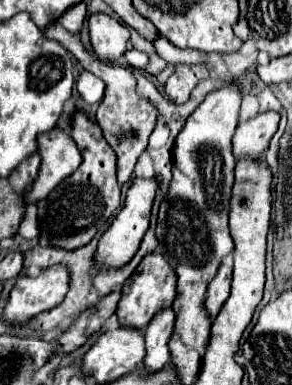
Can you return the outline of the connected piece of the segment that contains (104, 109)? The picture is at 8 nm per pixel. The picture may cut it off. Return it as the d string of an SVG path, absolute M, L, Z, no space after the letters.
M53 23L51 27L45 29L45 35L49 39L55 39L59 41L69 53L73 53L77 57L77 61L87 69L91 71L93 75L97 75L105 85L105 97L97 109L97 123L107 139L107 143L111 145L111 149L115 151L117 155L117 179L119 179L119 185L127 183L133 175L133 167L139 159L139 155L145 151L147 147L147 139L155 127L155 119L157 119L157 109L147 103L145 99L141 99L137 93L135 93L135 77L131 73L131 69L125 69L125 67L113 67L113 65L107 65L103 61L99 61L97 57L89 55L85 51L85 47L81 45L79 37L69 33L65 27L61 27L59 23Z

